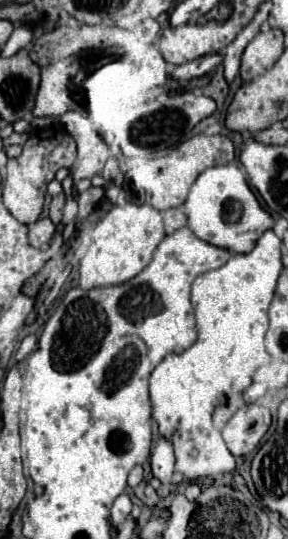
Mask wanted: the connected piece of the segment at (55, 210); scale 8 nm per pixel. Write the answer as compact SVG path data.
M59 193L59 195L55 195L55 197L51 199L49 217L51 217L51 221L53 221L55 225L61 223L61 209L63 209L63 203L65 203L65 195L63 195L63 193Z

